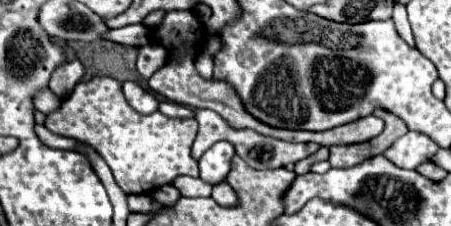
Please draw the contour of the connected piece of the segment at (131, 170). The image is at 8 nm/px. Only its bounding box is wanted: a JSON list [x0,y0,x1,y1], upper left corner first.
[44,77,198,195]

